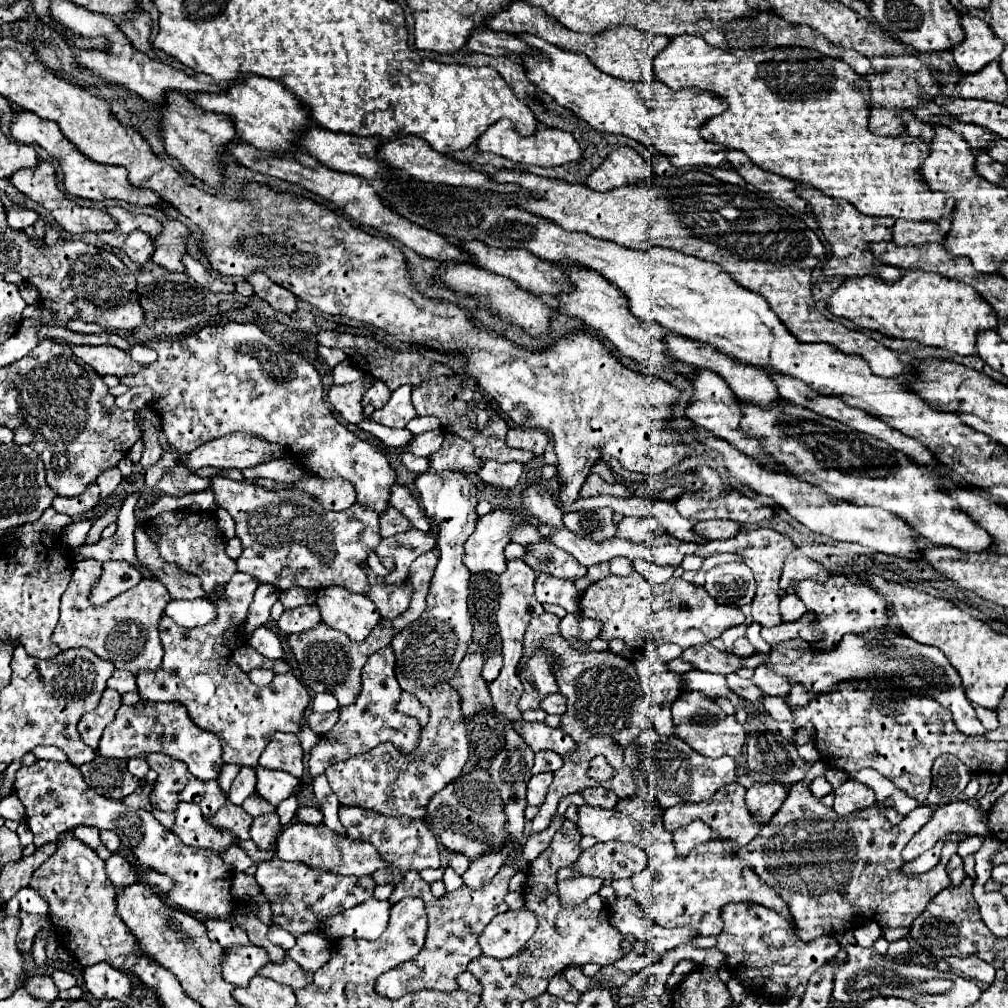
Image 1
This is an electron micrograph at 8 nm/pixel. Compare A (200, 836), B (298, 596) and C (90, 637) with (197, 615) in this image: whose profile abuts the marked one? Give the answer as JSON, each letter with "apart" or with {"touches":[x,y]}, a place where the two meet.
{"A":"apart","B":"apart","C":{"touches":[166,605]}}

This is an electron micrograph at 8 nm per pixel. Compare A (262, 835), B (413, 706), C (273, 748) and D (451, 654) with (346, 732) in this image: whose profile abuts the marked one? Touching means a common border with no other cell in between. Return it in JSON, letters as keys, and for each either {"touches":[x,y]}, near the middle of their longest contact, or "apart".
{"A":"apart","B":{"touches":[406,713]},"C":{"touches":[306,766]},"D":{"touches":[376,746]}}

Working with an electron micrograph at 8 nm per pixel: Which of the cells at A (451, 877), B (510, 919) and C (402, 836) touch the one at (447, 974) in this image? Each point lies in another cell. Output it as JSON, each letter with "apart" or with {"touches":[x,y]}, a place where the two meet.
{"A":{"touches":[455,890]},"B":{"touches":[484,928]},"C":{"touches":[406,873]}}

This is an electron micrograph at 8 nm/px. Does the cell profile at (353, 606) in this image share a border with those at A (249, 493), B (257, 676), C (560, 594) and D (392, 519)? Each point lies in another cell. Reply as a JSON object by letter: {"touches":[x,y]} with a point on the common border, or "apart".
{"A":{"touches":[357,593]},"B":"apart","C":"apart","D":"apart"}

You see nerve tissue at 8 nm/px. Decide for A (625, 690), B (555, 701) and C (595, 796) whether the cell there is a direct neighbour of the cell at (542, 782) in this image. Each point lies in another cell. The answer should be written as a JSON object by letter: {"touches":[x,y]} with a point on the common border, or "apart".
{"A":{"touches":[547,790]},"B":"apart","C":"apart"}

